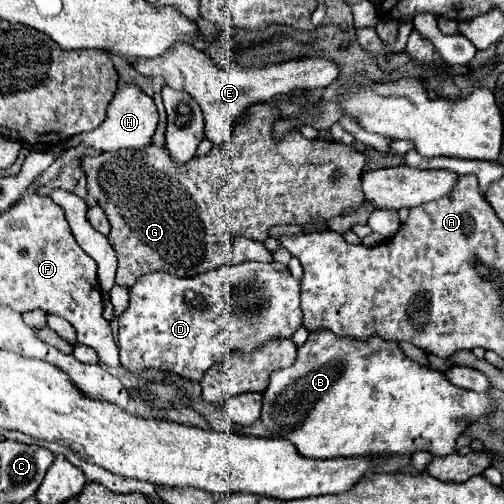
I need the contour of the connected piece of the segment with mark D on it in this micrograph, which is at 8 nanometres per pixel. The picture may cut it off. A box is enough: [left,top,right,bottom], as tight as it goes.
[118,263,303,381]

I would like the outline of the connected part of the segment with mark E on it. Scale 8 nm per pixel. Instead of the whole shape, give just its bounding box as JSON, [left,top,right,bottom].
[134,49,340,145]

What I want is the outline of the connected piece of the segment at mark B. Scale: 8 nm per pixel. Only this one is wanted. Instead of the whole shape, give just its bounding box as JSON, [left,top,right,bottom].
[262,329,496,459]

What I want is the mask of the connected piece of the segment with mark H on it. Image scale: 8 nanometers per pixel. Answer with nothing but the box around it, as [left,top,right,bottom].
[64,85,158,151]

